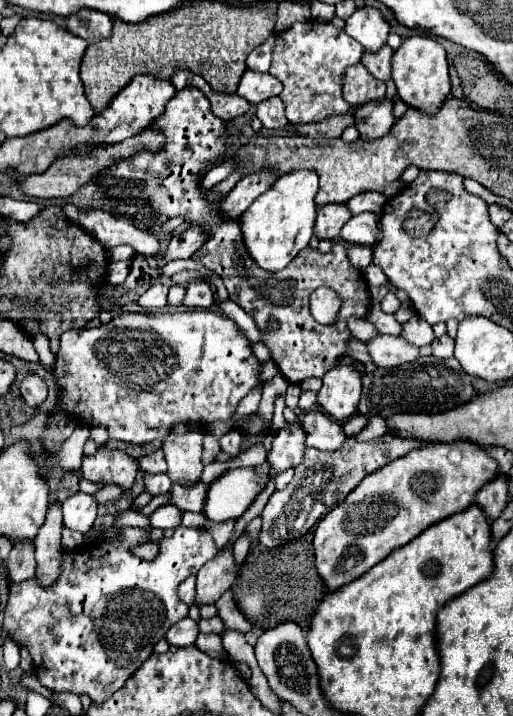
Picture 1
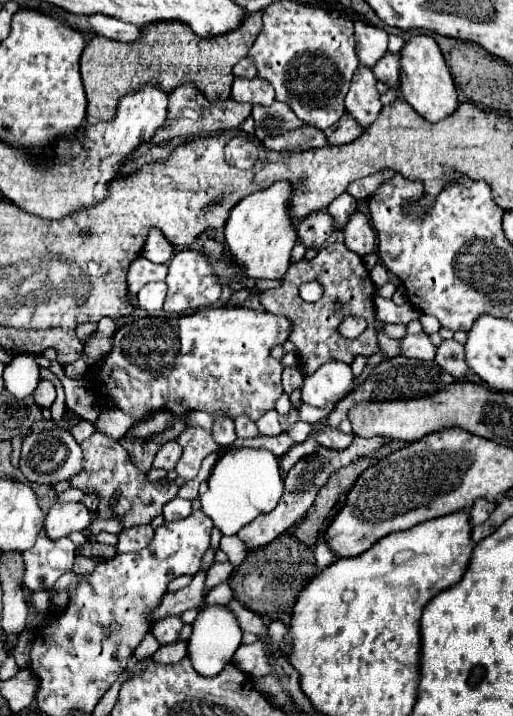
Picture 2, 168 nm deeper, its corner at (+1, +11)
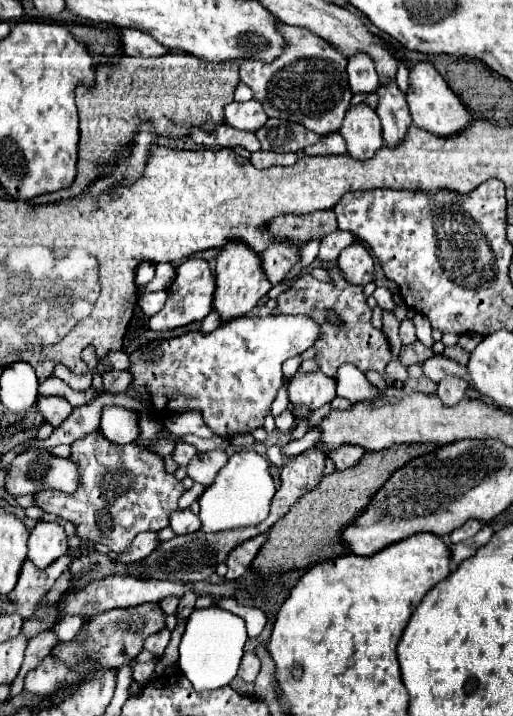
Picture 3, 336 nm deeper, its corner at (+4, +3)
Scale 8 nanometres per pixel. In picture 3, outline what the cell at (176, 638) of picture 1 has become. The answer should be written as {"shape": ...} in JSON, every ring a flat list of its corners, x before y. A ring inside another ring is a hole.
{"shape":[[163,628,161,632,149,636,149,638,145,640,145,646,143,646,143,648,149,650,151,654,155,654,155,656,161,656,161,654,165,652,167,644,169,644,169,638,171,638,171,632,169,632,167,628]]}

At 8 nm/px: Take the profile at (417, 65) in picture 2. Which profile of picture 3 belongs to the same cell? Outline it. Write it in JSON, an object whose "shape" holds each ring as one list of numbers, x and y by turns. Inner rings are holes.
{"shape":[[417,62,409,70,409,90,407,90,407,104,411,110,413,124,421,130,427,130,435,136,451,136,463,130,471,116,467,108,461,104,461,100,451,92,447,82,441,78,441,74,435,70,433,62]]}

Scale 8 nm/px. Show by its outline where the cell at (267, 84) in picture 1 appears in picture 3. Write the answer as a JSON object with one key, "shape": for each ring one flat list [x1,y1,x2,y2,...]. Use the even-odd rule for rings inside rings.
{"shape":[[251,98,247,102,233,100,225,108,225,122,239,130,257,132,267,122,267,114,263,112,263,106,255,98]]}

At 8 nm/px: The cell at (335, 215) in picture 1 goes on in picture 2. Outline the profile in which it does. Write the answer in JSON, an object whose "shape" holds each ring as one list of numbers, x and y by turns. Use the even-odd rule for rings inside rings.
{"shape":[[326,210,306,216,306,220,300,220,296,228,298,242,304,244,306,248,322,248,330,238,330,234,332,234,332,224,330,224,330,214]]}

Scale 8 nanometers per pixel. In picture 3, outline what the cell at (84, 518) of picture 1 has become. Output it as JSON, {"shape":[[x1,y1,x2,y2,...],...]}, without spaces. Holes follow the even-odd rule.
{"shape":[[37,522,37,526,31,530,29,538,29,554,27,558,33,560,37,568,49,566,59,556,67,554,67,536,63,526,57,522]]}

